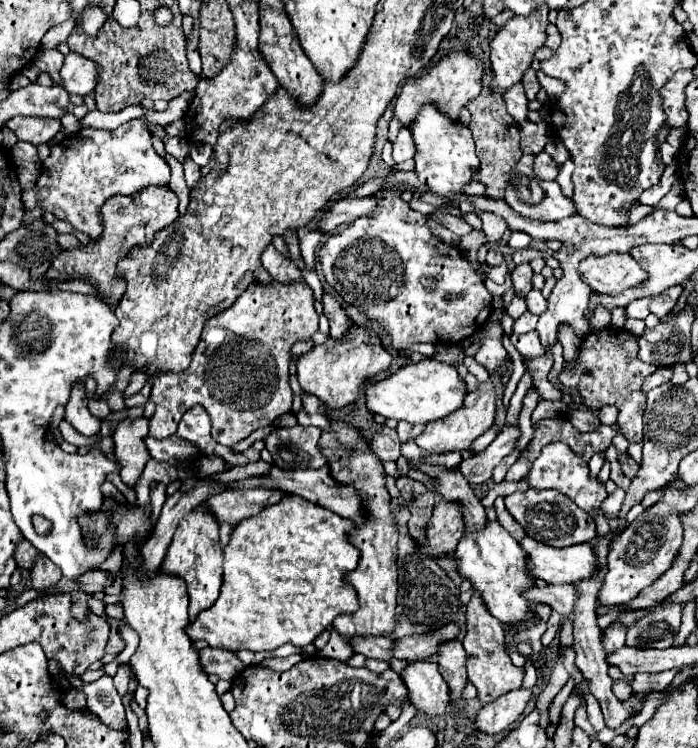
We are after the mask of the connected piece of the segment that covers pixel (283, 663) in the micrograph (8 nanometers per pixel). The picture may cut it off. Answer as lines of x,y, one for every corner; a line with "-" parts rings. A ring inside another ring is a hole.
289,655
289,657
269,657
269,659
263,659
259,663
259,667
265,667
265,669
273,669
277,673
281,671
289,671
295,663
299,663
301,657
299,655

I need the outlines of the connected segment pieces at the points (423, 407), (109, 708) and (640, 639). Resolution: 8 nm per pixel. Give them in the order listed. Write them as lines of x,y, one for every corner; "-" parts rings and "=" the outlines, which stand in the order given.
423,359
419,363
409,363
401,367
389,379
371,383
367,387
367,407
371,413
383,415
395,421
425,425
429,421
443,419
449,413
457,411
465,395
467,395
467,385
453,365
441,363
437,359
=
65,673
67,679
71,679
69,683
77,689
83,689
89,703
89,711
95,713
107,727
113,729
127,729
127,719
125,719
125,707
121,703
121,697
113,685
113,677
103,675
101,679
93,681
93,683
85,683
81,681
81,677
=
669,605
655,609
641,617
637,625
627,631
627,645
631,647
653,647
667,649
673,645
681,627
681,605

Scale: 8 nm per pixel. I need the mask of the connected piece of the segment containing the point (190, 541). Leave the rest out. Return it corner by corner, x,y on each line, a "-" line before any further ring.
201,507
193,509
179,521
175,537
161,565
161,573
185,581
189,595
189,621
193,621
199,611
209,609
217,601
219,587
223,583
223,553
219,549
219,523
209,511
203,511

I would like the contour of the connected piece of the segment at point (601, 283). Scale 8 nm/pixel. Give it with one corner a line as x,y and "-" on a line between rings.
629,253
587,257
581,261
579,271
591,289
605,295
619,295
621,291
641,285
647,279
645,269

